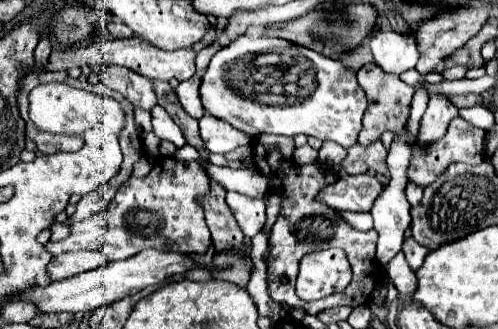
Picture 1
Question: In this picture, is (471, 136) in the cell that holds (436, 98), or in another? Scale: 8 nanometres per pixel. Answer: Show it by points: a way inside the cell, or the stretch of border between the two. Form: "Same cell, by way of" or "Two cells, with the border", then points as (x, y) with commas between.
Two cells, with the border (417, 138), (421, 145), (428, 145), (433, 141), (439, 140), (446, 134), (451, 121), (454, 118), (460, 117)

